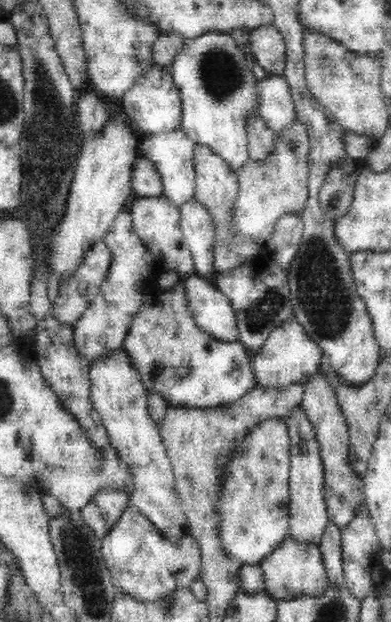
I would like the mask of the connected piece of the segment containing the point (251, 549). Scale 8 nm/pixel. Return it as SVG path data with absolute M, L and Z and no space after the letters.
M269 420L253 428L243 440L241 449L232 457L221 506L221 537L225 549L244 563L261 563L289 537L289 447L290 438L285 423Z

